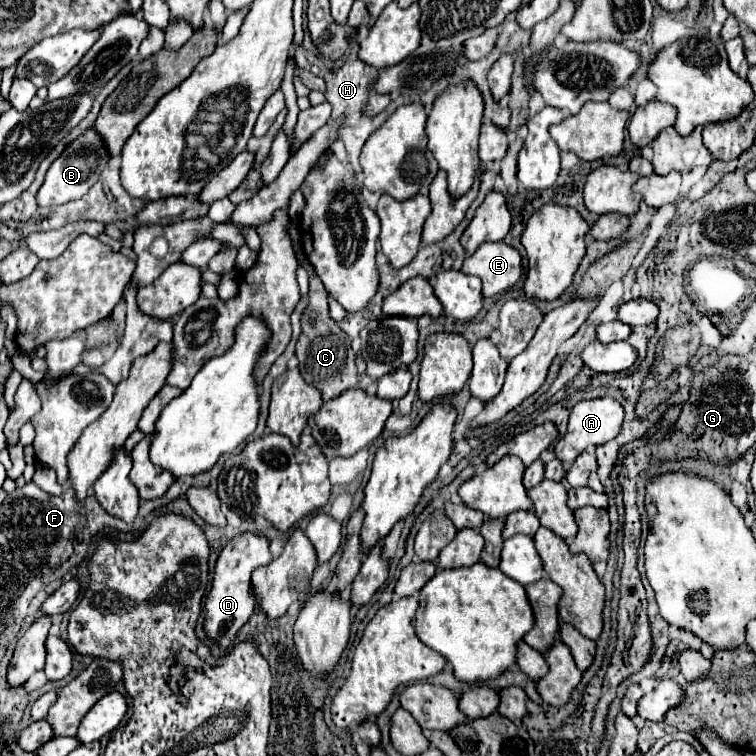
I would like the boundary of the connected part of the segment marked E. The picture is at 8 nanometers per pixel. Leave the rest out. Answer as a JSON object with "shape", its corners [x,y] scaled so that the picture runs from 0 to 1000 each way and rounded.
{"shape":[[[638,321],[627,337],[616,340],[611,356],[616,364],[630,364],[638,369],[638,390],[653,393],[683,377],[690,366],[690,340],[688,335],[661,321]]]}

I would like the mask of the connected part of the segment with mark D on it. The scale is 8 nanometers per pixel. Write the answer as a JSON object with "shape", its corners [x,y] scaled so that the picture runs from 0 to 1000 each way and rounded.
{"shape":[[[320,705],[320,708],[307,710],[299,718],[299,724],[291,729],[291,737],[288,737],[286,753],[283,753],[280,776],[272,790],[270,832],[278,845],[288,848],[294,861],[302,861],[310,853],[312,837],[317,835],[317,829],[325,824],[325,819],[336,808],[336,790],[331,790],[331,761],[339,750],[354,747],[360,742],[354,721],[357,721],[357,716],[347,708]]]}

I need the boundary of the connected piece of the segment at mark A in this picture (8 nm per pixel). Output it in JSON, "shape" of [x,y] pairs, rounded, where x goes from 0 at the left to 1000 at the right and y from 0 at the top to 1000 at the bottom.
{"shape":[[[794,525],[794,528],[780,528],[780,530],[767,530],[757,538],[754,552],[751,552],[751,570],[743,581],[738,581],[733,591],[733,602],[746,612],[757,615],[759,607],[775,594],[775,591],[788,591],[796,589],[807,581],[812,581],[820,573],[825,557],[825,541],[823,536],[810,528],[810,525]]]}

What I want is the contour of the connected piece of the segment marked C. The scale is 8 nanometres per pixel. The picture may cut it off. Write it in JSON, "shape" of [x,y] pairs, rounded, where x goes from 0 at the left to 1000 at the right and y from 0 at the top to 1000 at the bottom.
{"shape":[[[410,369],[410,406],[421,417],[421,430],[402,430],[399,443],[392,456],[392,472],[397,478],[397,493],[405,507],[415,509],[426,517],[426,528],[437,530],[455,520],[458,515],[471,512],[474,491],[471,491],[471,472],[460,472],[463,448],[460,443],[437,422],[431,385],[423,369]]]}

